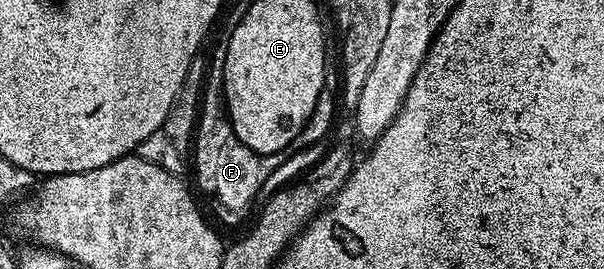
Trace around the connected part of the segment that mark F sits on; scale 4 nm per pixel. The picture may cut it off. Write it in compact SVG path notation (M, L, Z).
M219 47L211 53L211 69L206 70L205 84L201 94L199 124L195 126L193 154L195 153L195 177L199 185L220 205L219 217L235 225L247 213L251 200L259 193L259 188L267 181L267 176L279 165L275 155L260 155L237 139L227 118L223 100L223 60L226 48Z

